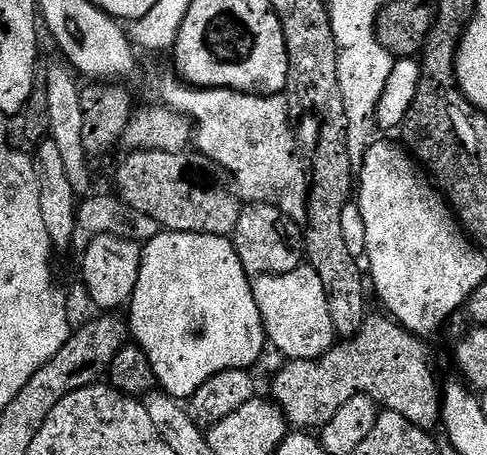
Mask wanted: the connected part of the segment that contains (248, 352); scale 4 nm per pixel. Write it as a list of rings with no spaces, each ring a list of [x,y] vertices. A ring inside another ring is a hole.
[[[162,231],[158,237],[144,242],[141,250],[141,266],[139,267],[139,283],[135,283],[135,291],[127,306],[127,324],[131,330],[132,340],[151,359],[151,367],[157,376],[158,386],[170,397],[188,399],[207,383],[215,375],[232,369],[252,370],[253,364],[261,357],[261,352],[267,349],[265,324],[261,318],[259,307],[255,303],[253,294],[253,282],[250,274],[246,273],[243,263],[239,263],[239,255],[235,251],[232,240],[229,237],[219,235],[199,235],[198,233],[170,233]]]

